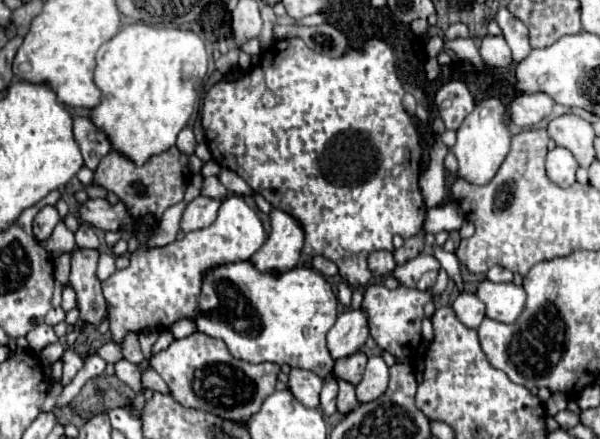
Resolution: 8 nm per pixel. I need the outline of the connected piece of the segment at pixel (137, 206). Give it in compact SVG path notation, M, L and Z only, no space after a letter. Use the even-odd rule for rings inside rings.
M171 147L165 153L153 155L145 165L135 165L131 159L127 159L119 151L111 151L105 155L95 171L93 177L95 185L103 185L107 191L113 191L131 211L133 217L143 215L147 211L155 213L155 217L161 217L163 211L183 199L183 193L189 183L189 169L187 169L187 155L183 155L177 147ZM173 167L175 167L175 179L173 179Z

